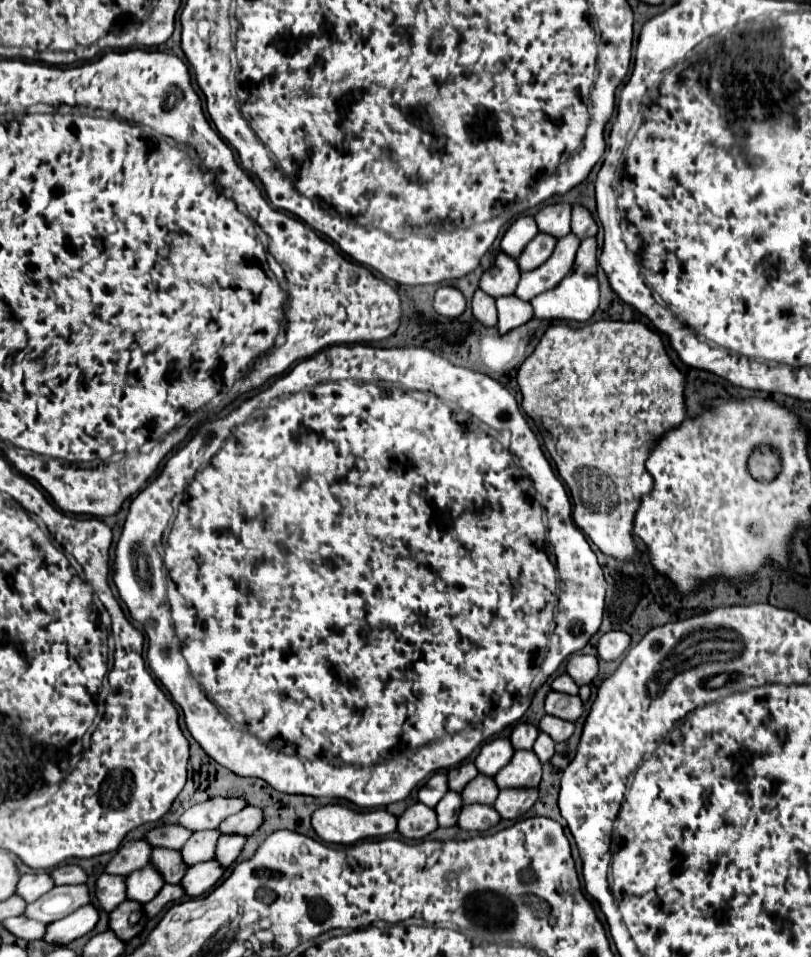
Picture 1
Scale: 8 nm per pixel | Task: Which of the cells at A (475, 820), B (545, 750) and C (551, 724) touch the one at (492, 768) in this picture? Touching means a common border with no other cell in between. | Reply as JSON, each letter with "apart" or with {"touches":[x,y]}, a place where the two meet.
{"A":"apart","B":"apart","C":"apart"}

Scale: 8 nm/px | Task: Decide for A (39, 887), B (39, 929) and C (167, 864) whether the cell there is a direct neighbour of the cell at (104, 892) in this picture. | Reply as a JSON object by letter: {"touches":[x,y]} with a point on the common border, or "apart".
{"A":"apart","B":"apart","C":"apart"}

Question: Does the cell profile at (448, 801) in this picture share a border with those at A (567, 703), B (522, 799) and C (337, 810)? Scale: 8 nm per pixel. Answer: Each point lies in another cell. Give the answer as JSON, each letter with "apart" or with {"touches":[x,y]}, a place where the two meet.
{"A":"apart","B":"apart","C":"apart"}

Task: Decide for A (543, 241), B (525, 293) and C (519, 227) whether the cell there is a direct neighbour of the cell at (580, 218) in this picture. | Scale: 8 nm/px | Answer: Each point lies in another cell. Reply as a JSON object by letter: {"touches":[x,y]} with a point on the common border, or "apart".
{"A":"apart","B":{"touches":[575,235]},"C":"apart"}

